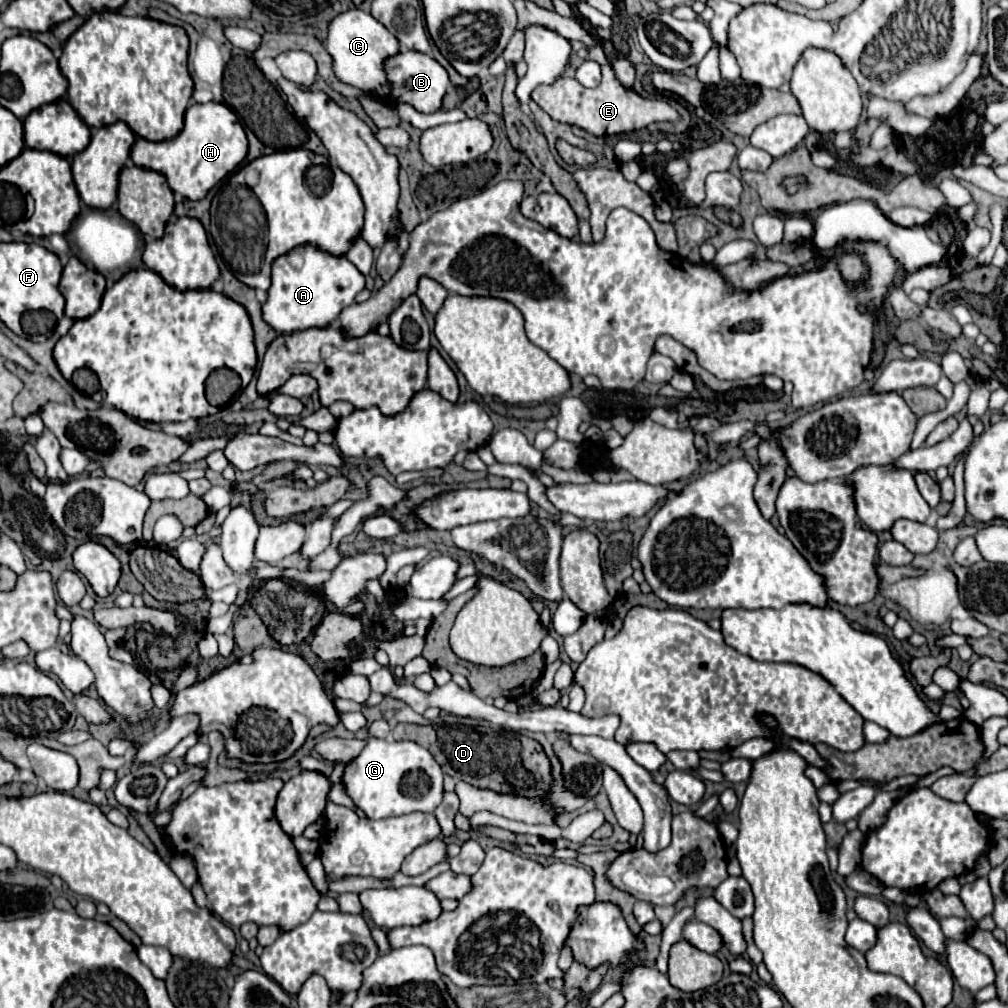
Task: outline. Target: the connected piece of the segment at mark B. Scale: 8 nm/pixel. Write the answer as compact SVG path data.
M399 51L397 55L387 57L383 67L391 85L391 97L397 103L409 103L421 113L435 113L441 109L441 99L449 87L449 75L433 57L419 51Z

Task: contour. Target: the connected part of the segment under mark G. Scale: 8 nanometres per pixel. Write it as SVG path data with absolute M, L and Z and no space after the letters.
M369 739L365 749L345 765L345 793L369 819L399 817L413 811L433 813L443 797L443 771L433 755L413 741Z

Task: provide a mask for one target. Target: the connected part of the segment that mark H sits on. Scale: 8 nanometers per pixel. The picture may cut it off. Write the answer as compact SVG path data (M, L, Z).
M217 101L189 105L185 111L185 127L181 129L181 133L177 137L167 139L167 141L157 141L157 143L137 137L131 147L131 159L135 165L139 165L143 169L153 169L153 171L165 175L169 181L169 187L187 199L205 197L205 193L213 185L217 185L217 181L221 181L221 177L225 177L227 173L231 173L233 169L239 167L239 163L245 159L245 155L247 155L247 135L241 127L237 115L227 105L217 103Z

